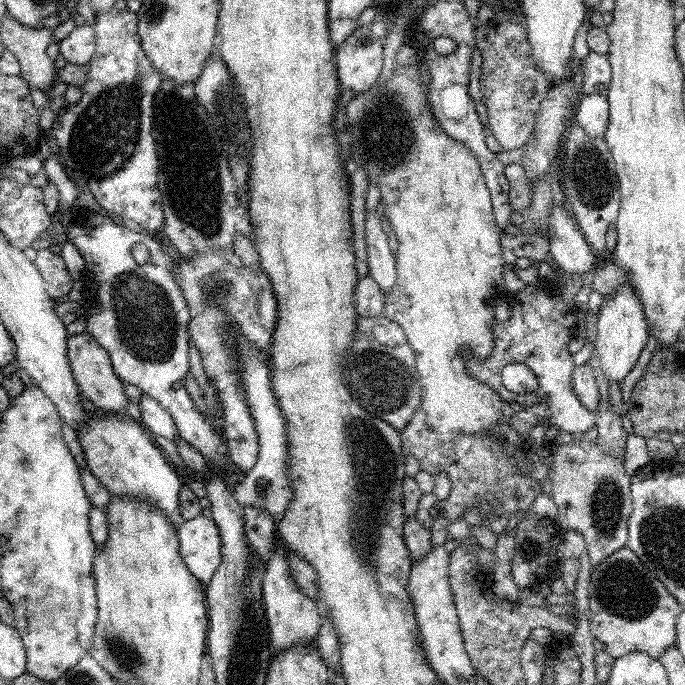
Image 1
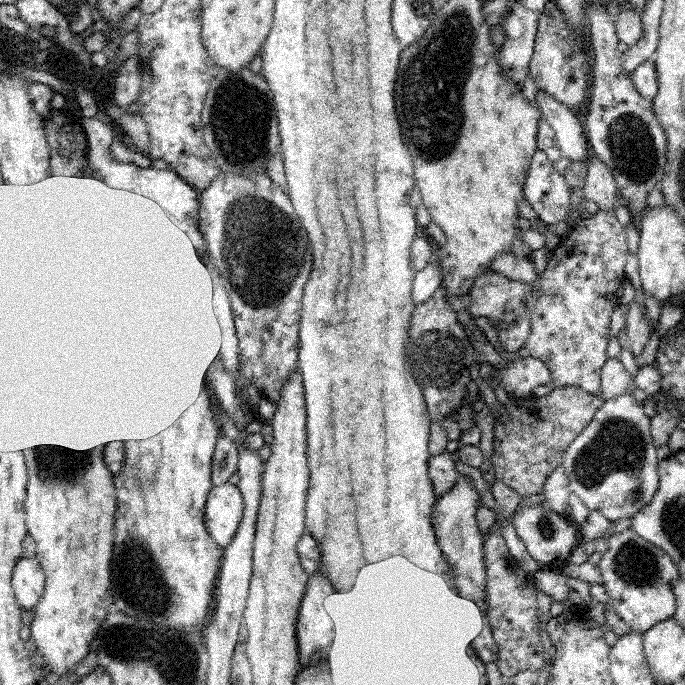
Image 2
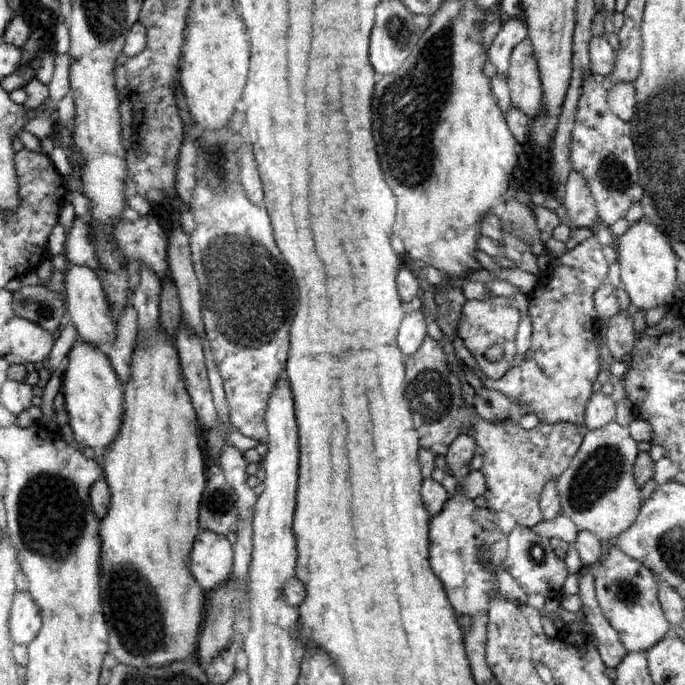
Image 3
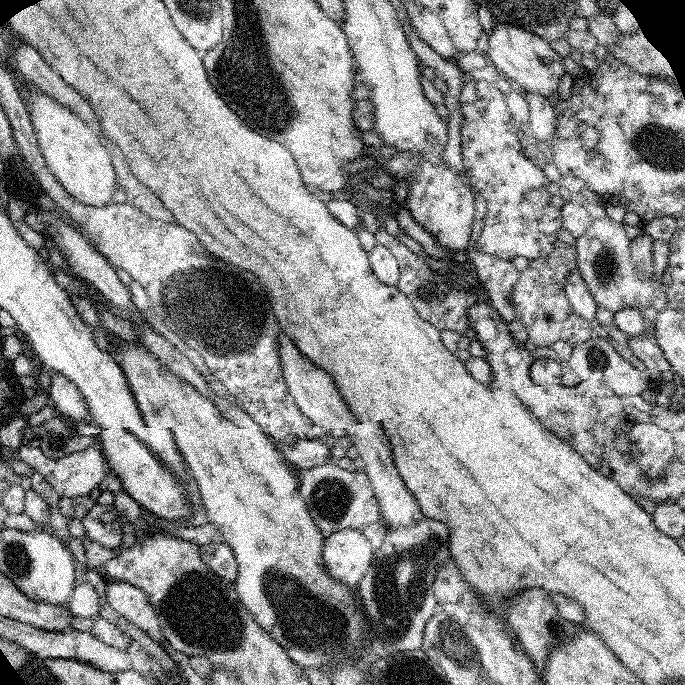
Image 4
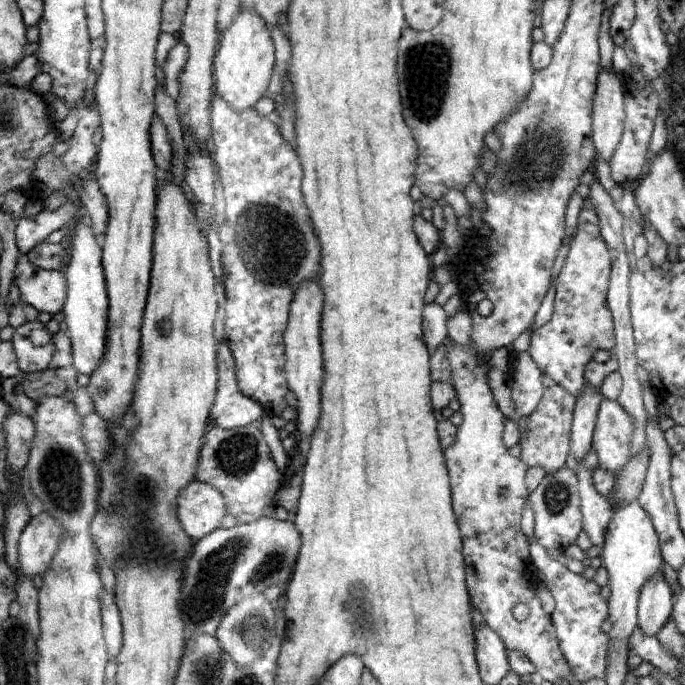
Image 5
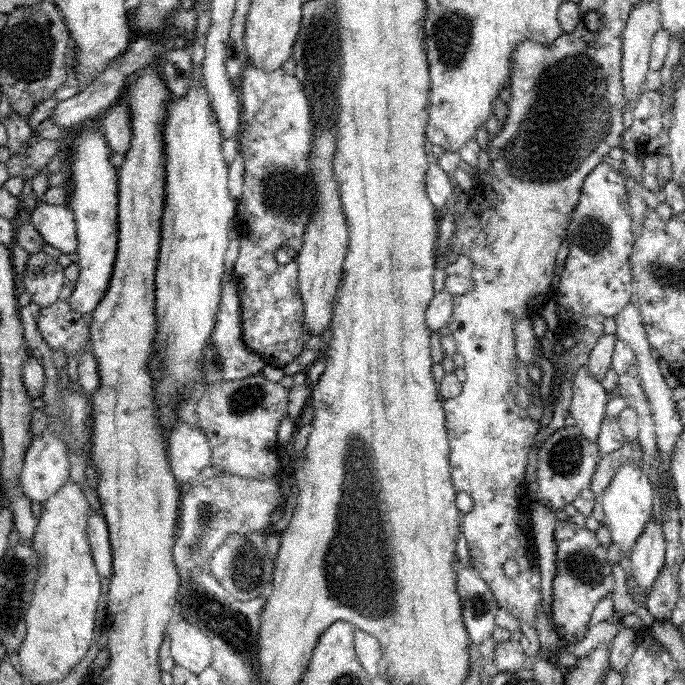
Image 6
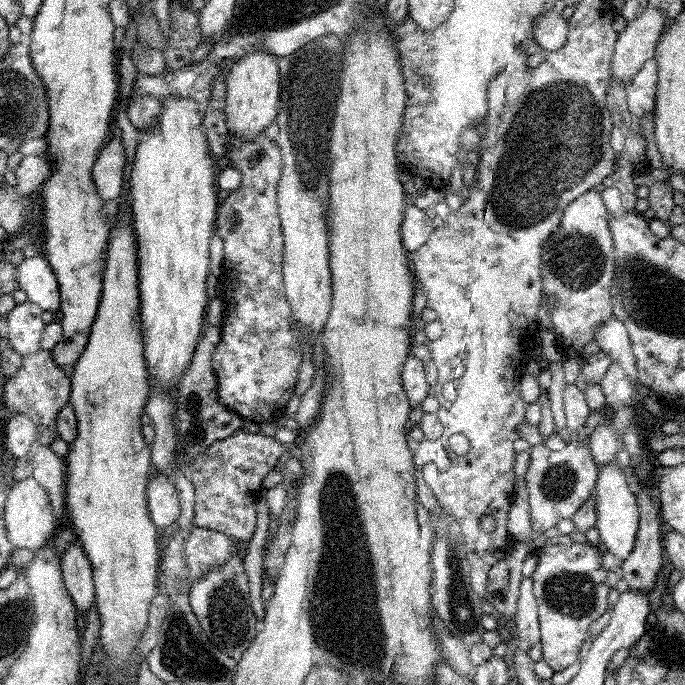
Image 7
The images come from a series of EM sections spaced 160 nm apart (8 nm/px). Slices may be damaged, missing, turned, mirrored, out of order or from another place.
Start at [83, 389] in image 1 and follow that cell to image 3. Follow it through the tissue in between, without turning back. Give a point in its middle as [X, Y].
[85, 299]

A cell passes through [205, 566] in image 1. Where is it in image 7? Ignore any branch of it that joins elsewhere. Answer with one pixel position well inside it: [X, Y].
[165, 509]

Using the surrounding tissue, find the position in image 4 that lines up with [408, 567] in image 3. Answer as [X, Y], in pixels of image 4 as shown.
[522, 449]

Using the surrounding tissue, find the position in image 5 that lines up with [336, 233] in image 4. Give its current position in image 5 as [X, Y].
[410, 255]

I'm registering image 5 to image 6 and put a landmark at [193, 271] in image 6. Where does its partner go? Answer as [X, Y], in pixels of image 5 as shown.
[182, 326]

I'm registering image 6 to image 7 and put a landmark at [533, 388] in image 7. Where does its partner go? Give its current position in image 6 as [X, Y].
[547, 358]

